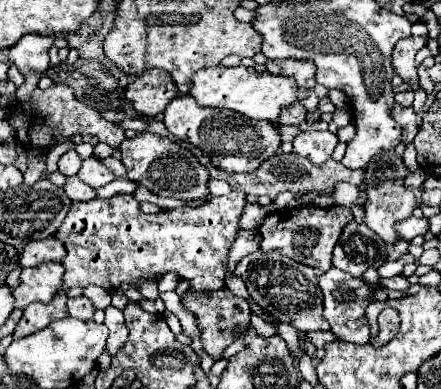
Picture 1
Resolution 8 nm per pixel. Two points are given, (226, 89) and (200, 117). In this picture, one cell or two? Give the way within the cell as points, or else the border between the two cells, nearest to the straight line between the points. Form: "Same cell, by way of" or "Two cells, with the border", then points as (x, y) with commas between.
Two cells, with the border (188, 93), (202, 108), (219, 108), (239, 112), (248, 118), (267, 120), (267, 123), (278, 126)

